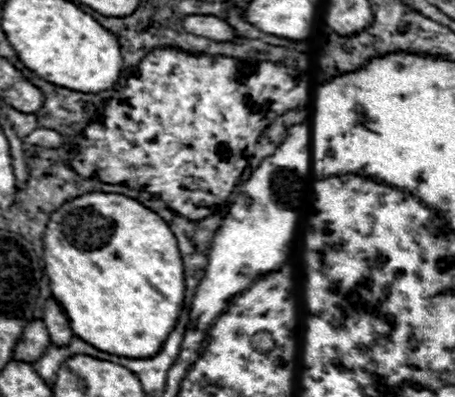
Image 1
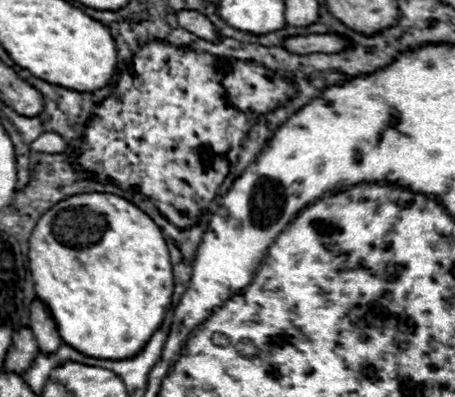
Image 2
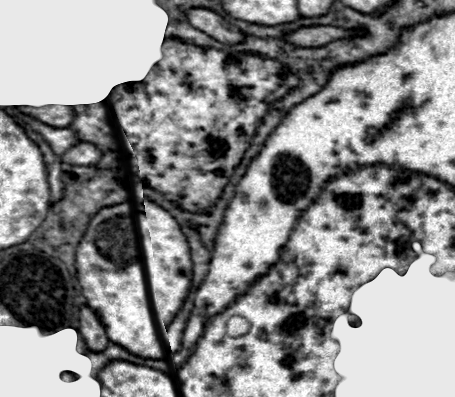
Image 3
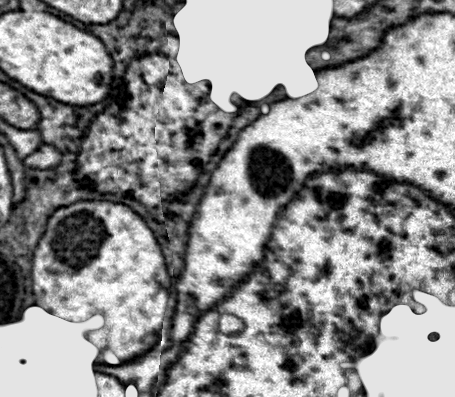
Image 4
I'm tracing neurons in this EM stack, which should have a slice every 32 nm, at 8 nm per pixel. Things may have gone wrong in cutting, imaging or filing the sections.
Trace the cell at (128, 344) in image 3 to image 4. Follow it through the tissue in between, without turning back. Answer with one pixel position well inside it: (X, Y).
(98, 271)

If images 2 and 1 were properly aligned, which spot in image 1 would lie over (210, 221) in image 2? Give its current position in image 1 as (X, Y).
(228, 208)

